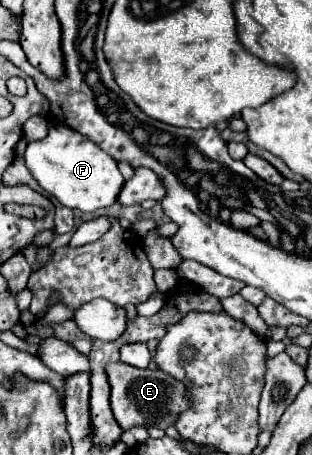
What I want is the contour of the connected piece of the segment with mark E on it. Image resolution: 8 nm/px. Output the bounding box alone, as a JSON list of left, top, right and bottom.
[106,361,188,429]

